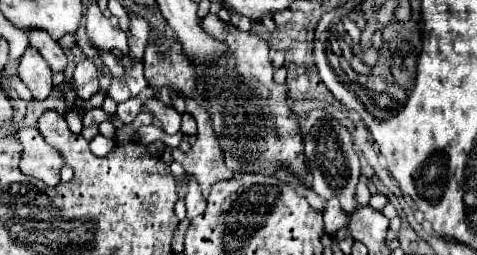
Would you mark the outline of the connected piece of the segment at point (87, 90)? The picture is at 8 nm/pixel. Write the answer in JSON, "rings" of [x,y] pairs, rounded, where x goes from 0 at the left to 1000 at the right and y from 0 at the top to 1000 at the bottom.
{"rings":[[[174,231],[161,247],[157,286],[153,286],[153,318],[161,333],[161,373],[170,388],[191,388],[203,357],[208,357],[208,325],[203,325],[203,263],[187,239]]]}

